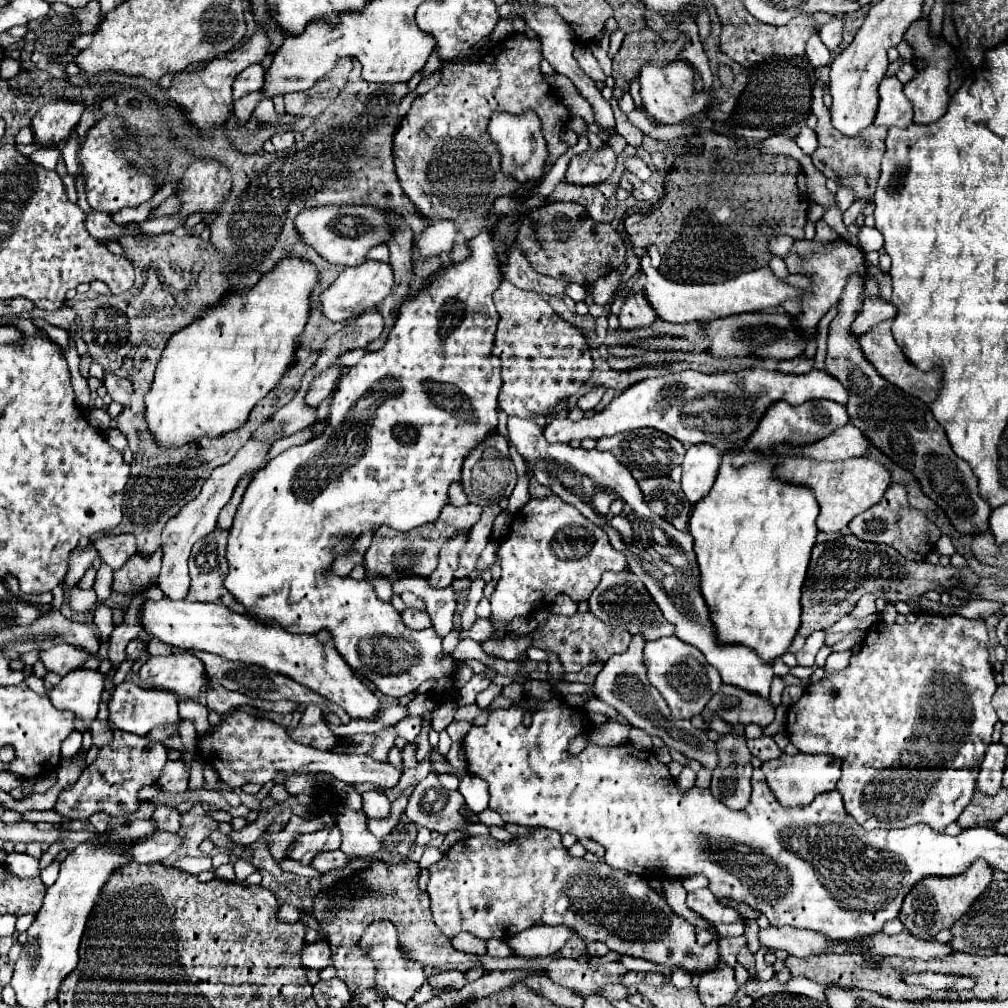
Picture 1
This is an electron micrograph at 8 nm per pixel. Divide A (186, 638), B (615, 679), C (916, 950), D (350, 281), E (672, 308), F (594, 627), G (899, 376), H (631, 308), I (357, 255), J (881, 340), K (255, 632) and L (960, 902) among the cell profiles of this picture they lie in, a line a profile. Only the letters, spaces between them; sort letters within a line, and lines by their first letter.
A K
B
C
D
E
F
G J
H
I
L

